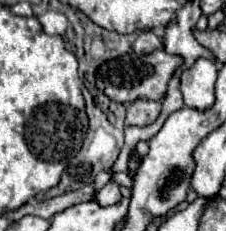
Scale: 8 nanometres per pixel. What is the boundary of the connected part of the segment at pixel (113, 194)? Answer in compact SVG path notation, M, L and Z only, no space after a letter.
M109 180L99 192L97 192L97 202L101 204L101 206L111 206L111 204L117 204L119 200L121 200L121 192L119 192L119 184L117 182L113 182L113 180Z

